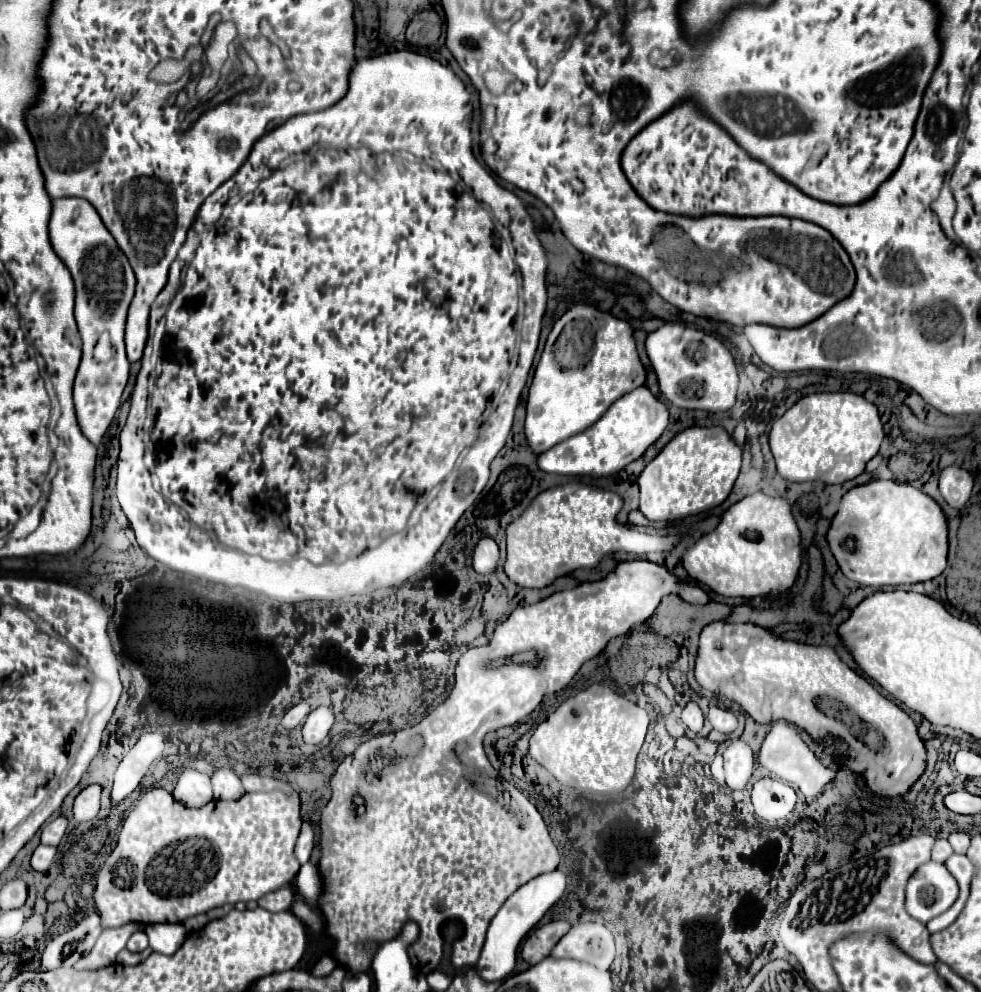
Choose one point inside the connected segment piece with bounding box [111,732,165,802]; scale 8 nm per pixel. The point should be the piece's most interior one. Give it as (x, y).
(134, 766)

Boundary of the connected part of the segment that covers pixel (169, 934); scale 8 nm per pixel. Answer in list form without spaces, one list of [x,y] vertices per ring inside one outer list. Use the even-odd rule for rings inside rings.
[[[149,924],[145,928],[149,936],[149,946],[159,954],[175,954],[187,938],[187,930],[181,924]]]

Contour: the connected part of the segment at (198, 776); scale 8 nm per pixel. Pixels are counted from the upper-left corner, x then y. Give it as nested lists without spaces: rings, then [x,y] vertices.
[[[183,770],[183,774],[177,780],[173,798],[185,806],[205,806],[213,800],[209,776],[197,770]]]

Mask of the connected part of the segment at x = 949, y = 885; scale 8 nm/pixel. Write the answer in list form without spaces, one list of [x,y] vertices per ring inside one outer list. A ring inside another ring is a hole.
[[[927,862],[927,864],[919,866],[913,872],[911,880],[907,882],[907,888],[905,888],[905,908],[907,908],[909,916],[913,916],[915,920],[921,920],[923,924],[927,924],[931,918],[943,914],[955,902],[957,894],[959,894],[957,880],[949,874],[949,870],[943,864]]]

